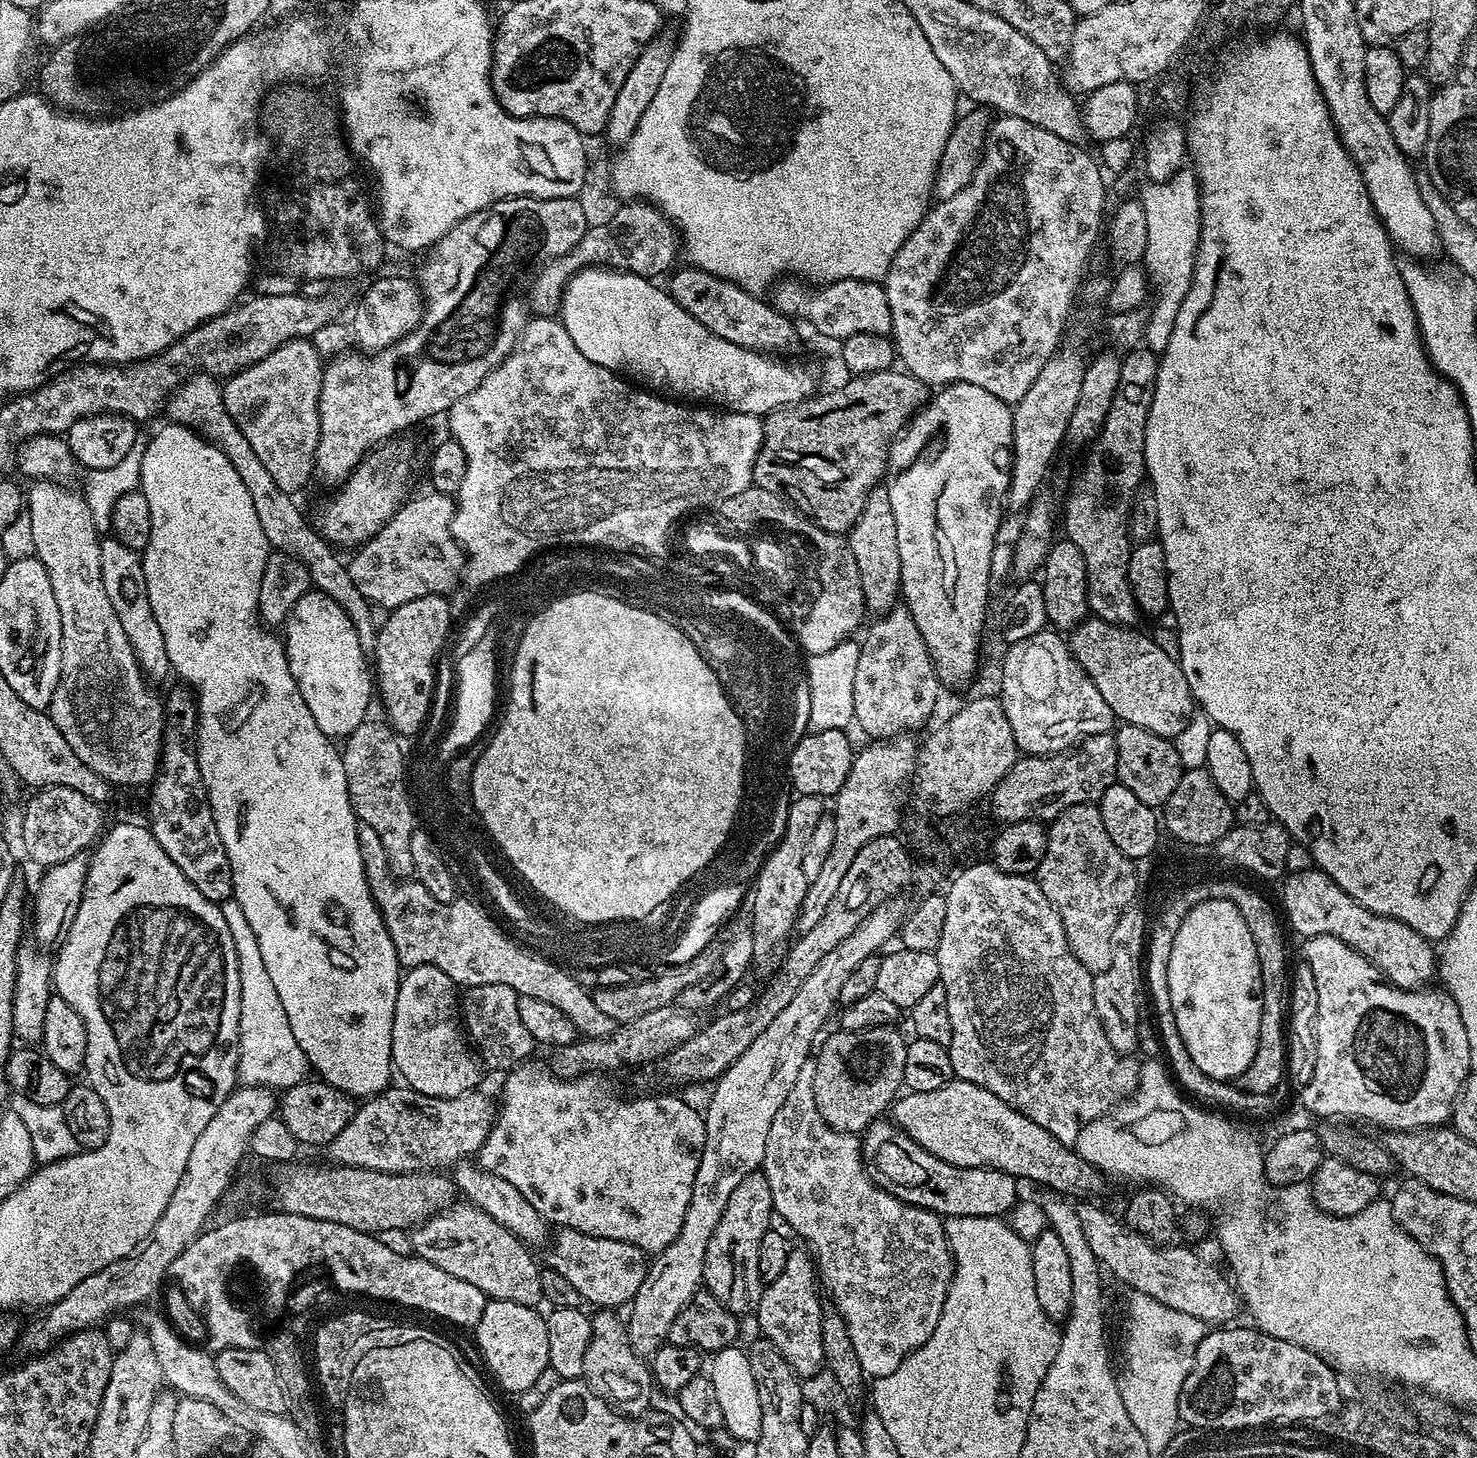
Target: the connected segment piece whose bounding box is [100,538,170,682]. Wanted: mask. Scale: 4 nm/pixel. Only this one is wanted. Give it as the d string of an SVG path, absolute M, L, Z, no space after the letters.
M104 538L100 542L100 557L102 558L102 586L106 586L106 598L110 598L110 606L114 606L114 614L118 614L118 622L122 622L122 630L126 634L126 638L130 642L130 650L134 652L134 658L138 662L140 669L144 671L145 677L149 681L164 680L170 676L168 659L166 658L166 641L162 638L162 629L159 628L158 622L154 618L154 610L150 610L150 594L146 594L146 574L144 573L144 562L141 553L130 550L130 546L126 546L122 541L115 538Z

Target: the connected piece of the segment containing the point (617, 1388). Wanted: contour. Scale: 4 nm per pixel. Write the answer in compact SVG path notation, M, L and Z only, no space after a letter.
M600 1310L591 1317L590 1346L586 1346L583 1381L617 1412L633 1418L645 1415L654 1393L654 1381L649 1361L630 1346L625 1321L612 1310Z

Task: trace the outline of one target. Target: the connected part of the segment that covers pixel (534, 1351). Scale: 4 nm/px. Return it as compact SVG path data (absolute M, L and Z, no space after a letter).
M488 1300L482 1310L482 1318L478 1318L474 1326L476 1348L480 1351L480 1356L484 1359L489 1374L512 1394L519 1394L522 1390L527 1390L538 1378L538 1374L542 1374L542 1370L549 1368L550 1342L546 1338L546 1319L543 1315L539 1316L538 1313L536 1308L522 1306L518 1302Z

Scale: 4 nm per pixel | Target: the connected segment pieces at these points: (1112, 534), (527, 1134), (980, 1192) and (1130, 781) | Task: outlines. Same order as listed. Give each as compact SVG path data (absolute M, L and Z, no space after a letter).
M1146 346L1136 347L1121 359L1118 390L1114 390L1114 402L1110 406L1110 412L1106 414L1106 420L1102 422L1100 433L1096 435L1091 444L1087 445L1083 453L1085 454L1085 468L1073 478L1072 489L1069 490L1068 497L1064 500L1063 535L1072 540L1074 546L1082 550L1082 558L1086 558L1089 613L1095 619L1105 620L1111 624L1132 626L1137 623L1135 620L1136 616L1138 617L1138 609L1128 585L1130 537L1125 509L1129 507L1130 497L1143 485L1140 483L1145 483L1146 480L1144 435L1146 434L1148 407L1154 398L1159 365L1157 353L1151 352Z
M523 1062L507 1073L504 1080L504 1089L498 1096L498 1107L492 1122L488 1137L478 1153L479 1167L493 1172L498 1178L510 1182L538 1214L542 1214L549 1225L557 1229L573 1228L582 1234L590 1234L598 1238L610 1238L630 1242L641 1248L645 1254L661 1252L678 1234L684 1221L686 1206L690 1206L690 1194L694 1186L694 1174L698 1170L698 1162L702 1158L702 1150L706 1142L706 1126L701 1109L691 1108L684 1100L676 1096L644 1096L641 1100L619 1100L616 1097L616 1088L611 1084L609 1077L604 1074L575 1076L573 1080L564 1080L556 1075L547 1063L532 1064Z
M884 1118L875 1120L863 1133L862 1155L868 1174L877 1188L894 1194L894 1198L898 1198L902 1202L926 1208L941 1218L950 1216L1003 1217L1005 1214L1011 1213L1013 1206L1018 1202L1016 1177L1008 1176L993 1168L959 1168L953 1164L942 1162L938 1158L934 1158L934 1154L922 1150L922 1146L918 1146L918 1142L914 1142L905 1132L901 1132L895 1123Z
M1121 723L1114 732L1118 746L1118 766L1116 779L1118 783L1155 810L1163 809L1170 794L1178 785L1178 780L1185 772L1173 741L1166 736L1159 736L1150 730L1142 730L1142 726Z

